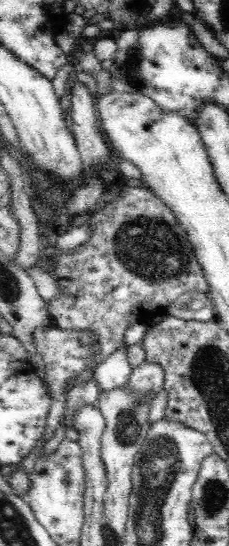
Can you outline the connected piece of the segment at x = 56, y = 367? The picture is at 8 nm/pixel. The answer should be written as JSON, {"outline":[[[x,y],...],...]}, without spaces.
{"outline":[[[38,326],[32,331],[36,350],[46,363],[45,381],[50,389],[52,403],[49,407],[46,427],[39,442],[51,440],[61,423],[67,393],[70,388],[93,379],[94,356],[99,351],[98,337],[90,330],[60,329],[57,326]]]}

